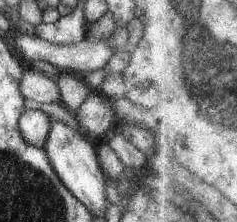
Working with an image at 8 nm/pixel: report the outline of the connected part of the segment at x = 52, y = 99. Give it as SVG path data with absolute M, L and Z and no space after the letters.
M35 69L24 71L22 79L20 79L20 91L22 91L22 97L24 99L32 99L36 103L61 104L59 87L54 83L53 78L48 79L46 74L42 74Z

